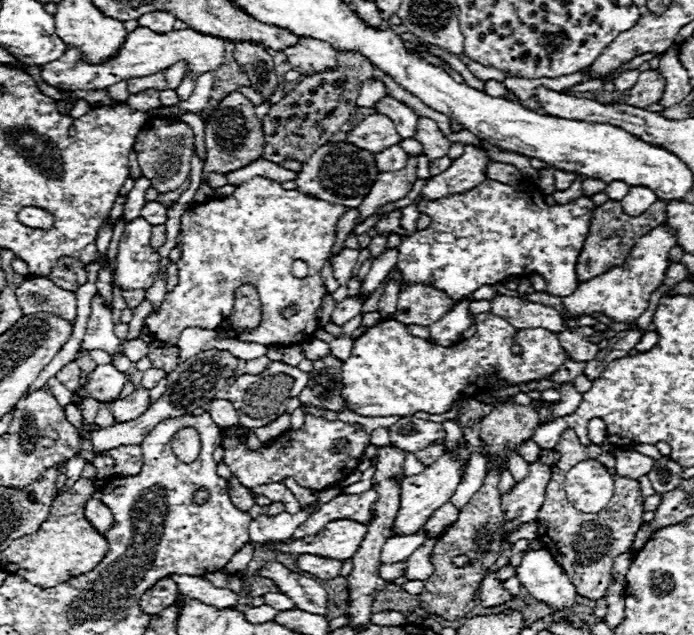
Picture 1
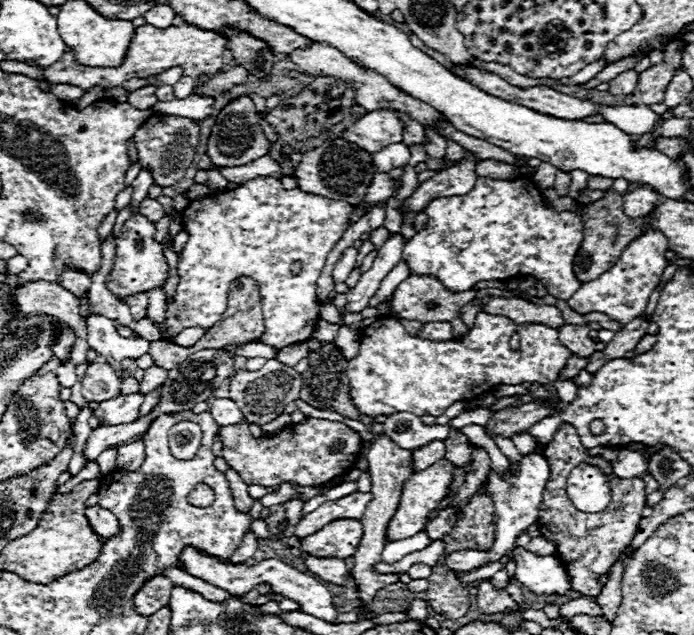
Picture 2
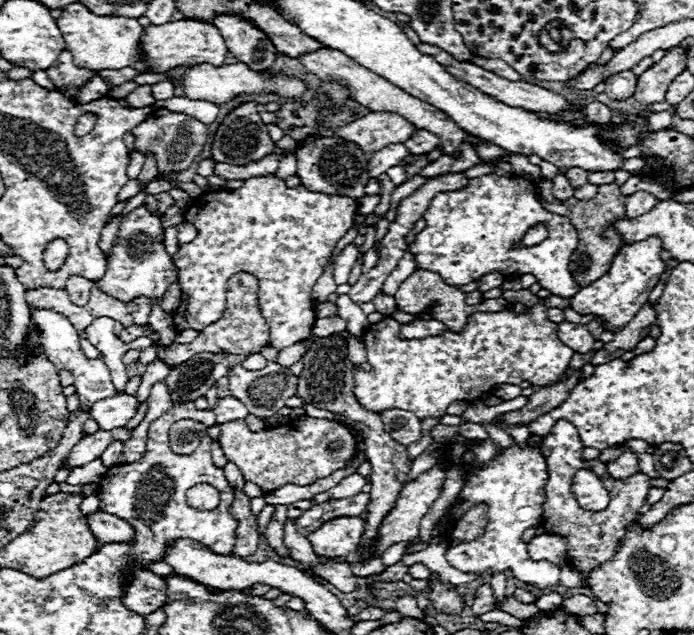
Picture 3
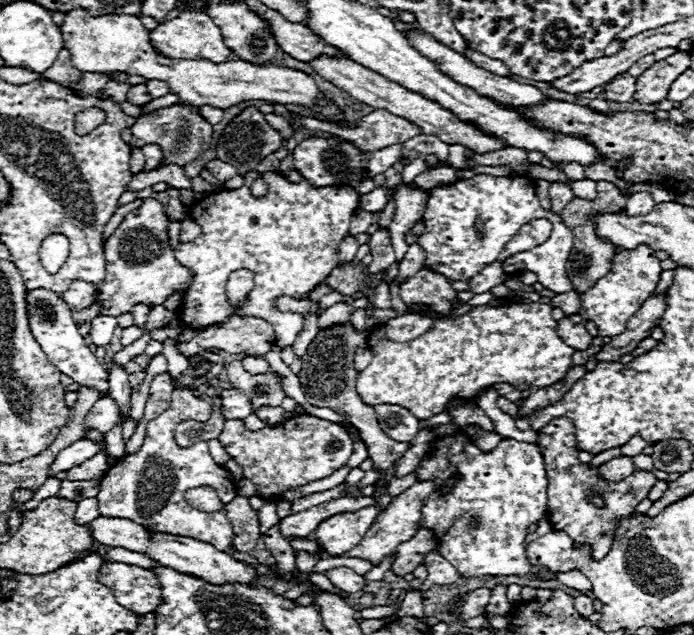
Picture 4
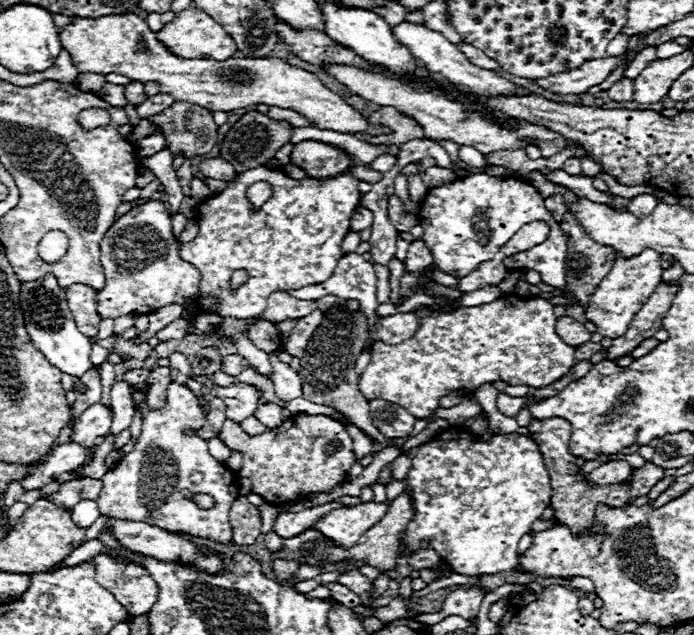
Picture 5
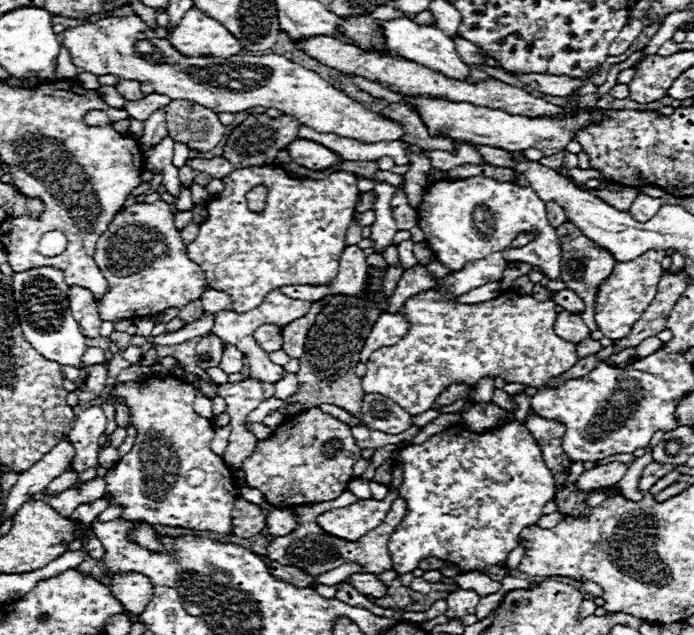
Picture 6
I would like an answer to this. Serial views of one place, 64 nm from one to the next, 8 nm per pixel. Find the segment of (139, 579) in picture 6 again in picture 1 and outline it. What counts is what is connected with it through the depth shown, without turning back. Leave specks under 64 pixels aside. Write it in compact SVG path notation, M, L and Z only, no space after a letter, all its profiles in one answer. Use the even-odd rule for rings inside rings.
M162 578L160 582L156 582L156 586L152 586L152 590L148 590L148 594L144 594L144 598L140 598L140 610L144 610L144 614L150 616L158 614L160 610L176 602L176 594L176 582L172 578Z

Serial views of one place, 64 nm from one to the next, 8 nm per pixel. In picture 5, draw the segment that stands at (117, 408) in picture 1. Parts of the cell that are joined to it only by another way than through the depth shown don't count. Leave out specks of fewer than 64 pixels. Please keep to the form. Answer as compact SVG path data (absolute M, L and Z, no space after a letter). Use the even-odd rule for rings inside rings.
M96 402L94 406L90 406L88 410L84 410L80 414L80 418L74 424L72 442L76 442L76 444L90 450L90 456L84 460L82 466L86 466L86 464L90 464L94 460L94 452L96 452L94 440L98 436L108 434L110 424L112 424L112 412L106 406L102 406L100 402Z

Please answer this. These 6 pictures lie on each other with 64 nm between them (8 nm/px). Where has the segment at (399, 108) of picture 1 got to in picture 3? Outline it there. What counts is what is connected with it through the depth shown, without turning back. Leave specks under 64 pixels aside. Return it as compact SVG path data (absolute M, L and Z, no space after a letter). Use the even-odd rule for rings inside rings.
M416 130L416 134L414 134L408 142L404 142L404 144L406 144L406 148L408 148L408 152L410 152L412 156L428 154L428 152L432 152L434 148L440 148L440 146L442 146L440 138L434 136L434 134L430 134L430 132L426 132L426 130Z

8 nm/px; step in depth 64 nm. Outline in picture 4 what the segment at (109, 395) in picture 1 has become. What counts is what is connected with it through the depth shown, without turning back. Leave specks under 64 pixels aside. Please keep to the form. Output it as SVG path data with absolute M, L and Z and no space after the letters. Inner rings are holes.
M26 290L26 302L28 302L28 322L30 332L34 340L40 344L48 360L60 370L66 372L74 382L88 384L100 390L102 394L108 392L108 374L102 368L102 362L96 360L96 356L90 352L86 338L78 332L76 322L72 320L72 312L66 306L64 298L54 290Z

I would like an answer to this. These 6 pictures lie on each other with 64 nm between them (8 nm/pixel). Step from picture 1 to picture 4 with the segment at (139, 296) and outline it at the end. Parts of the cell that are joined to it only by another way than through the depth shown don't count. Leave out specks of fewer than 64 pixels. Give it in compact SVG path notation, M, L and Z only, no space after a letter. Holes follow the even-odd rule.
M138 304L138 306L134 306L134 308L132 308L134 326L138 326L138 328L146 326L146 322L148 322L148 314L150 314L150 306L146 306L146 304Z

